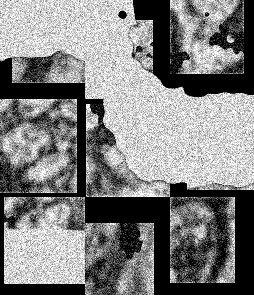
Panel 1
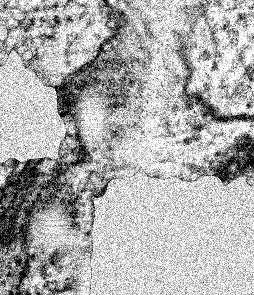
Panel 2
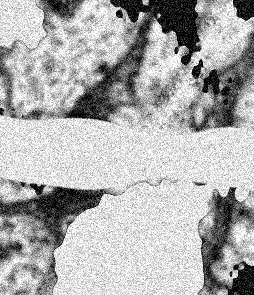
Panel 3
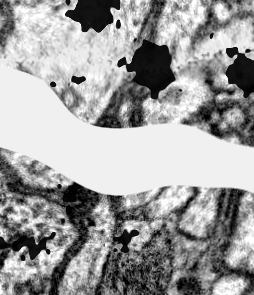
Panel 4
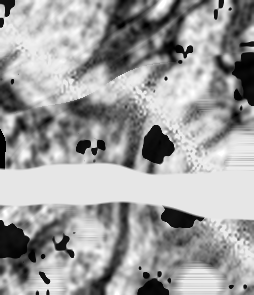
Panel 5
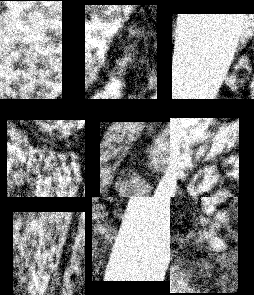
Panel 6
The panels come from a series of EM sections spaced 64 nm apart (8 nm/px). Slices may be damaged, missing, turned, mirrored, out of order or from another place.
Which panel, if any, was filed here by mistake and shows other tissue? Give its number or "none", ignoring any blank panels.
2

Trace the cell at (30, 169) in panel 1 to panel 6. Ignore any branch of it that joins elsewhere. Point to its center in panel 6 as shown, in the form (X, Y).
(205, 180)

